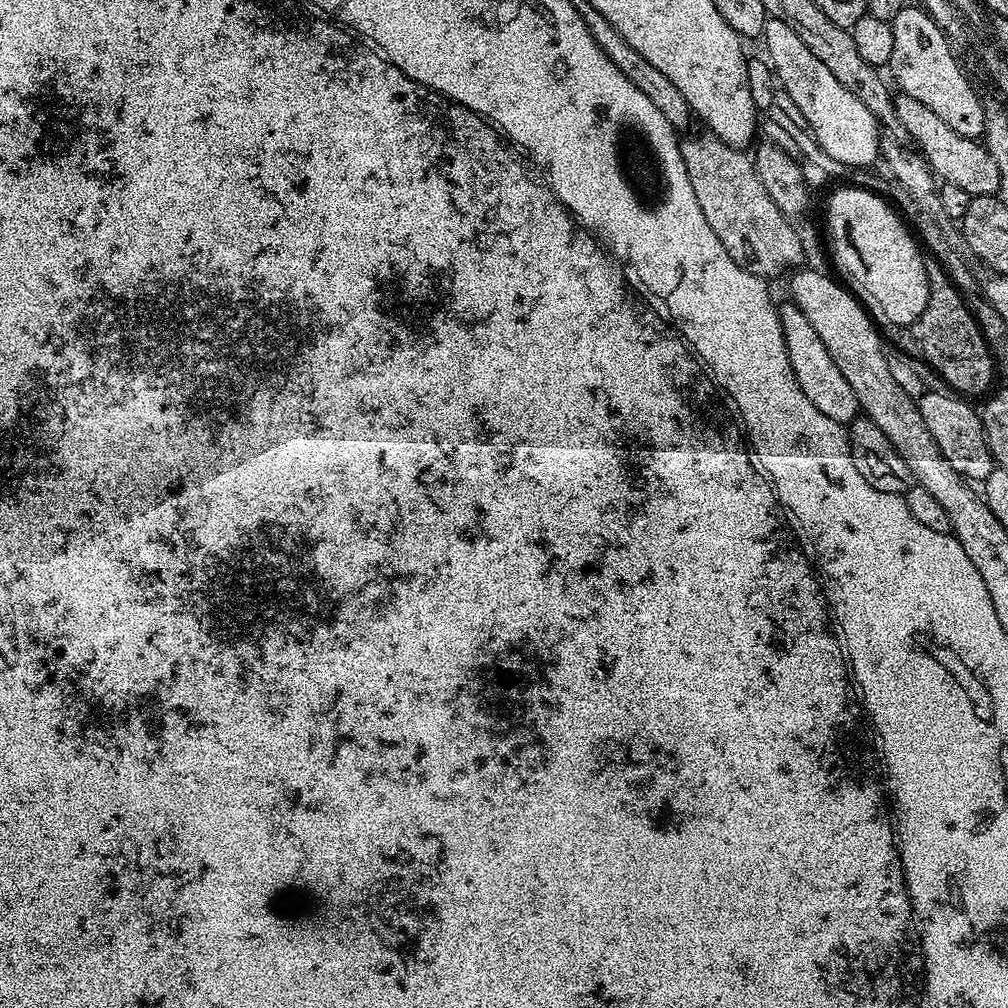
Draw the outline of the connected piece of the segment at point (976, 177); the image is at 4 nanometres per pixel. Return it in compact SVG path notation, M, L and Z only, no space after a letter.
M900 92L892 101L892 110L896 113L896 124L901 128L915 145L924 161L928 163L928 167L932 170L932 175L937 181L945 184L953 184L954 186L962 186L962 190L966 190L966 194L973 196L991 196L1000 191L1000 175L998 174L998 166L994 163L994 158L984 147L980 140L971 140L956 131L950 130L950 126L946 126L946 122L942 122L942 118L938 118L938 114L934 114L934 110L930 110L922 102L918 102L918 98L910 98L910 94Z

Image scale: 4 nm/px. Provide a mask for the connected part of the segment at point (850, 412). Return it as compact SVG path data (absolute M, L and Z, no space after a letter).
M781 303L778 311L786 342L786 354L790 360L790 370L794 372L798 386L802 386L802 394L806 394L806 398L810 398L810 402L814 402L814 406L818 406L818 410L826 414L826 418L834 418L834 422L845 426L851 424L857 419L860 403L858 398L854 398L854 390L850 390L850 382L842 378L842 370L834 366L834 358L830 358L830 350L822 346L822 338L818 338L818 333L814 331L814 326L810 326L806 314L802 314L802 310L798 310L795 304Z

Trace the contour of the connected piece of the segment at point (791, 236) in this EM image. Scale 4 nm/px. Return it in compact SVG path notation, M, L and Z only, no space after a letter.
M701 133L681 139L680 153L686 162L687 177L698 206L706 222L710 222L710 230L718 234L718 242L726 246L726 254L730 254L742 270L750 270L750 274L761 278L783 277L789 269L799 265L804 256L797 225L778 209L766 186L762 185L755 161L747 157L745 151L722 142L712 133Z

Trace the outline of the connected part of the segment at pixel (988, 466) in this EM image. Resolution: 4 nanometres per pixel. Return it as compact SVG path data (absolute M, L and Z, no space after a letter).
M925 391L924 395L919 397L918 407L922 422L926 422L926 430L930 430L930 438L938 442L938 450L942 450L946 462L950 462L950 466L954 466L956 473L965 480L983 482L990 478L994 461L992 452L988 449L988 440L984 437L981 413L977 409L975 412L967 403L971 404L956 394L947 396Z

